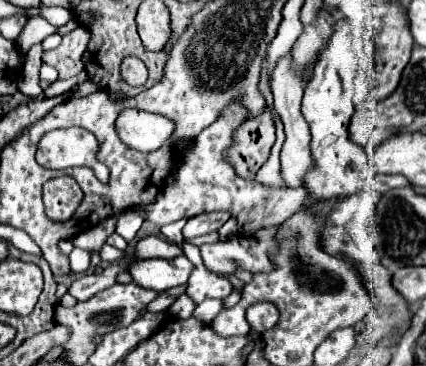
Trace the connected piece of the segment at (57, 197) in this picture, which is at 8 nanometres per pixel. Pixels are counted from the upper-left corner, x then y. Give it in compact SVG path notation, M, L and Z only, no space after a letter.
M61 176L43 185L42 198L47 216L57 222L67 221L73 216L81 202L81 188L73 178Z

